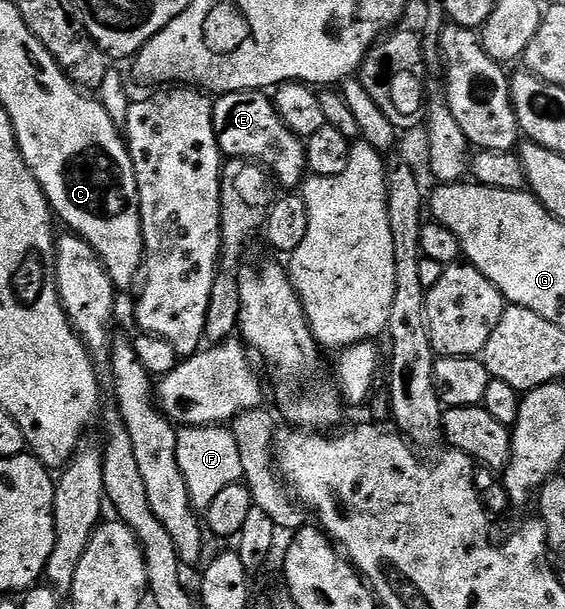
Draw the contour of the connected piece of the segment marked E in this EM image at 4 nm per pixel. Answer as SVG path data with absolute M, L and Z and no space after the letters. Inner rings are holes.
M246 89L222 94L211 110L219 152L224 158L243 158L255 162L270 173L276 182L295 187L307 173L304 138L297 136L279 117L272 98L266 92Z

